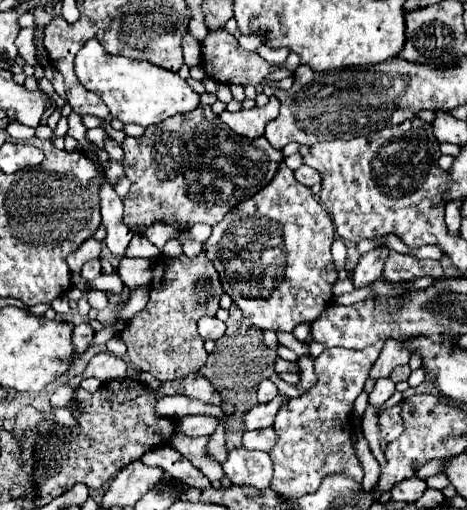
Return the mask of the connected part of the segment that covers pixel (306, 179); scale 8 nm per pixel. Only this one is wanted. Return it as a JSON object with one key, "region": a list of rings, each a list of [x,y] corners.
{"region":[[[301,165],[301,167],[295,171],[295,177],[297,177],[299,183],[303,183],[303,185],[307,185],[307,187],[313,187],[313,185],[321,183],[321,181],[319,181],[321,177],[317,175],[317,171],[313,171],[311,167],[305,167],[305,165]]]}

